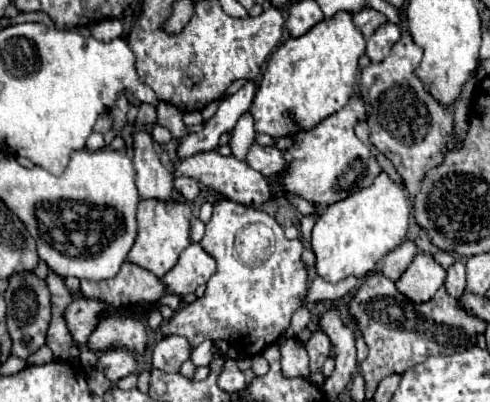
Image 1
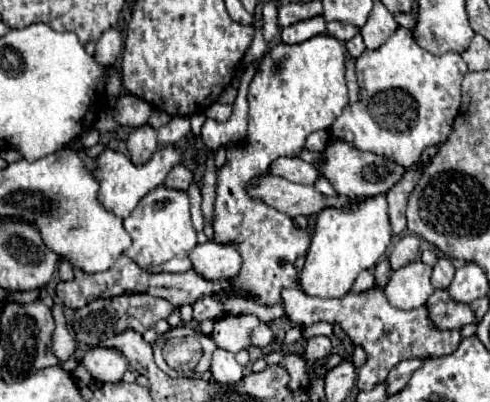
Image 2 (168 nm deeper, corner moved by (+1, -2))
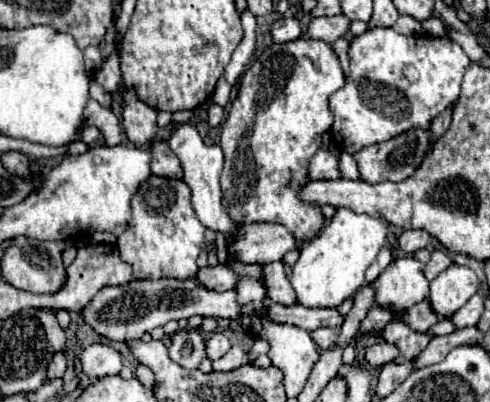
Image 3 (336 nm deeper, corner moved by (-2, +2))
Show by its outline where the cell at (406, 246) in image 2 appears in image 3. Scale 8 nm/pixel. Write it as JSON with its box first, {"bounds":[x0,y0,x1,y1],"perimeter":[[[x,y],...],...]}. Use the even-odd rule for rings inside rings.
{"bounds":[400,231,430,255],"perimeter":[[[402,231],[400,233],[400,249],[406,251],[408,255],[416,253],[418,249],[426,247],[430,241],[430,235],[426,231]]]}

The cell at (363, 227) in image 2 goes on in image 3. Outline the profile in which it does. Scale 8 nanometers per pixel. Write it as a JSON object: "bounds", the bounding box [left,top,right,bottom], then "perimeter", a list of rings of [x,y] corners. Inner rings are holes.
{"bounds":[290,209,388,307],"perimeter":[[[336,209],[334,217],[324,225],[324,229],[300,249],[300,259],[296,261],[290,277],[290,283],[298,295],[298,303],[304,307],[338,307],[342,301],[350,299],[366,283],[364,271],[386,245],[386,235],[388,223],[384,217],[348,217],[348,209]]]}

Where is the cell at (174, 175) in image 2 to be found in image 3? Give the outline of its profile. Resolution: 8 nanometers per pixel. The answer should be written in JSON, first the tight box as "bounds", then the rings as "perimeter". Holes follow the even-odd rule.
{"bounds":[152,143,184,179],"perimeter":[[[158,143],[152,147],[152,173],[168,179],[182,179],[184,171],[180,159],[172,153],[168,143]]]}

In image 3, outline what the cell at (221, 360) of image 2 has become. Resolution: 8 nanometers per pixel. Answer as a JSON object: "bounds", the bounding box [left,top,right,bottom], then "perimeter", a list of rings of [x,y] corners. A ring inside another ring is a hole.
{"bounds":[206,333,230,361],"perimeter":[[[212,333],[212,337],[206,343],[206,351],[208,351],[208,359],[216,361],[220,357],[224,357],[230,351],[230,341],[226,335],[222,333]]]}

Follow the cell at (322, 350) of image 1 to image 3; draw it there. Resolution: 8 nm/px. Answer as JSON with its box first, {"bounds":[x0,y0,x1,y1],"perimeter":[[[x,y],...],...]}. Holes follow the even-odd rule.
{"bounds":[312,329,336,349],"perimeter":[[[316,329],[312,331],[312,339],[320,349],[330,349],[336,345],[336,331],[334,329]]]}

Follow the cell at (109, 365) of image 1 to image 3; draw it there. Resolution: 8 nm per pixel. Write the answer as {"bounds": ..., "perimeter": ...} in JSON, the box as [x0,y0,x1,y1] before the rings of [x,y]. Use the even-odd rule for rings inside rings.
{"bounds":[80,343,122,377],"perimeter":[[[96,343],[86,347],[80,355],[80,363],[82,363],[82,371],[88,377],[118,375],[122,369],[120,353],[107,343]]]}

